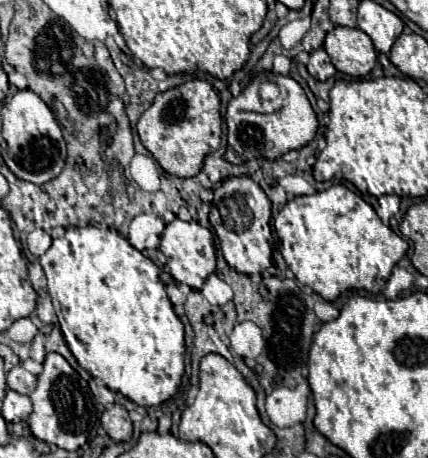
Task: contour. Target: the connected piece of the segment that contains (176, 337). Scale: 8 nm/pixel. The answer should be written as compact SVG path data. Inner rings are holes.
M70 226L64 236L54 238L52 246L40 256L40 264L46 272L50 298L57 306L65 342L86 372L138 406L158 406L176 394L184 376L184 326L172 308L158 266L150 258L138 252L116 230Z

